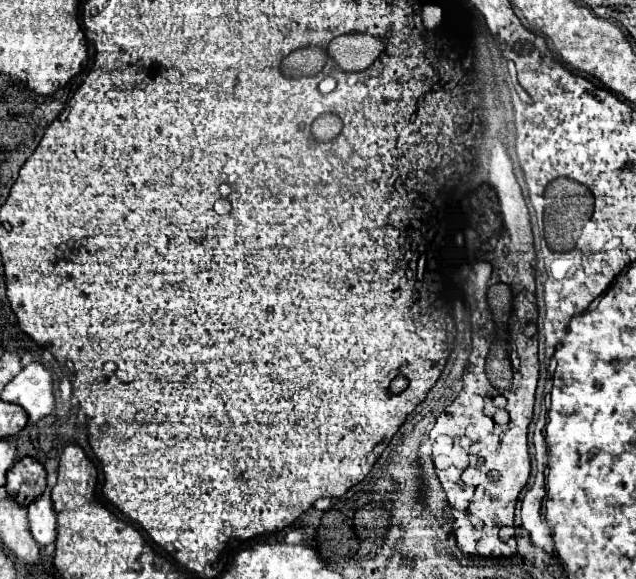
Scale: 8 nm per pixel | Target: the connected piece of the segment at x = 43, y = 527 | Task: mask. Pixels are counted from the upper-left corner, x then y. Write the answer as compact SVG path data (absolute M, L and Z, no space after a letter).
M39 497L35 503L27 507L29 511L29 531L39 547L45 547L55 541L57 535L57 519L53 511L51 499Z

